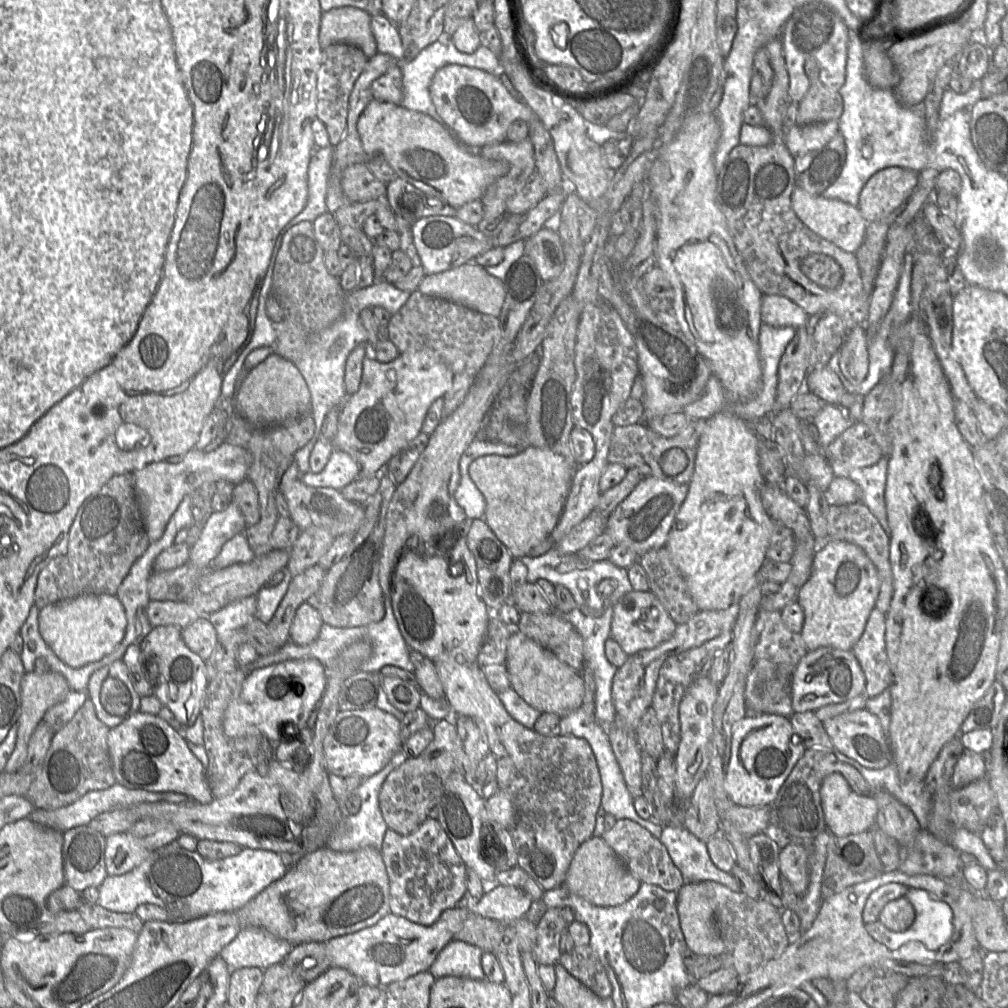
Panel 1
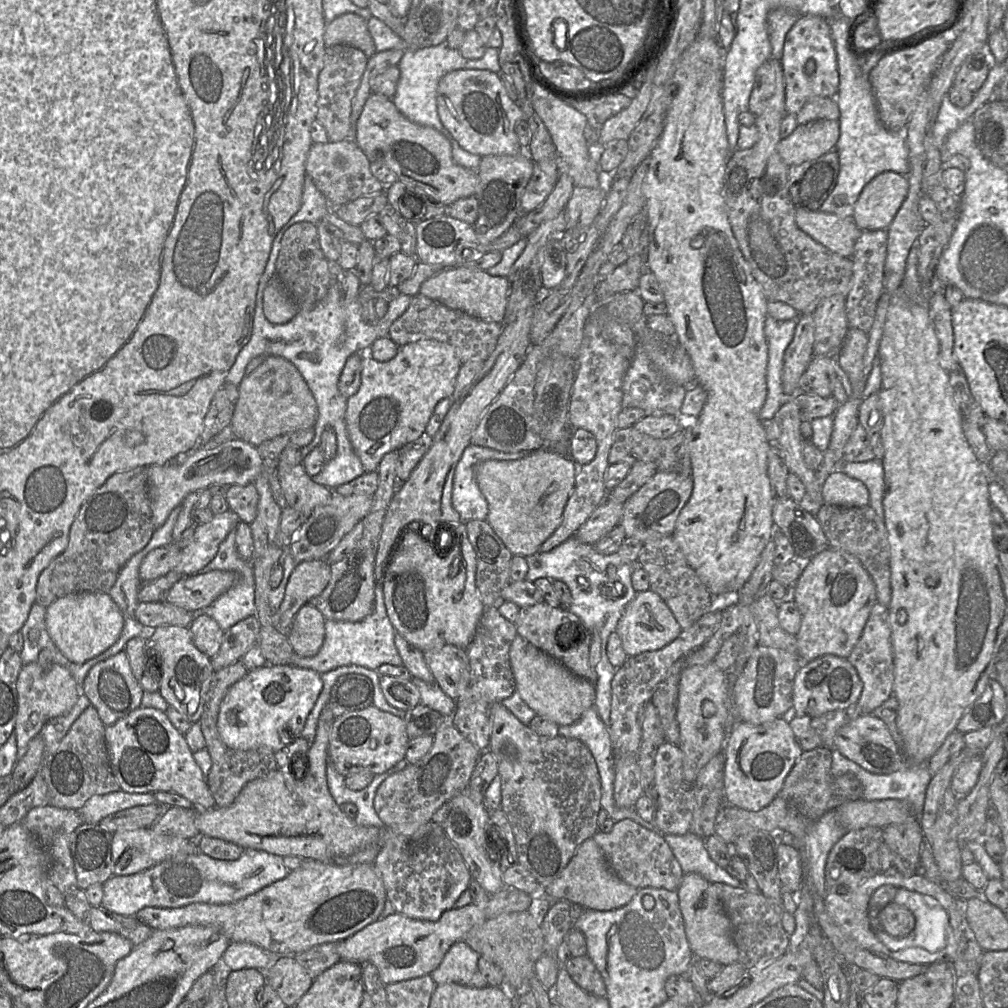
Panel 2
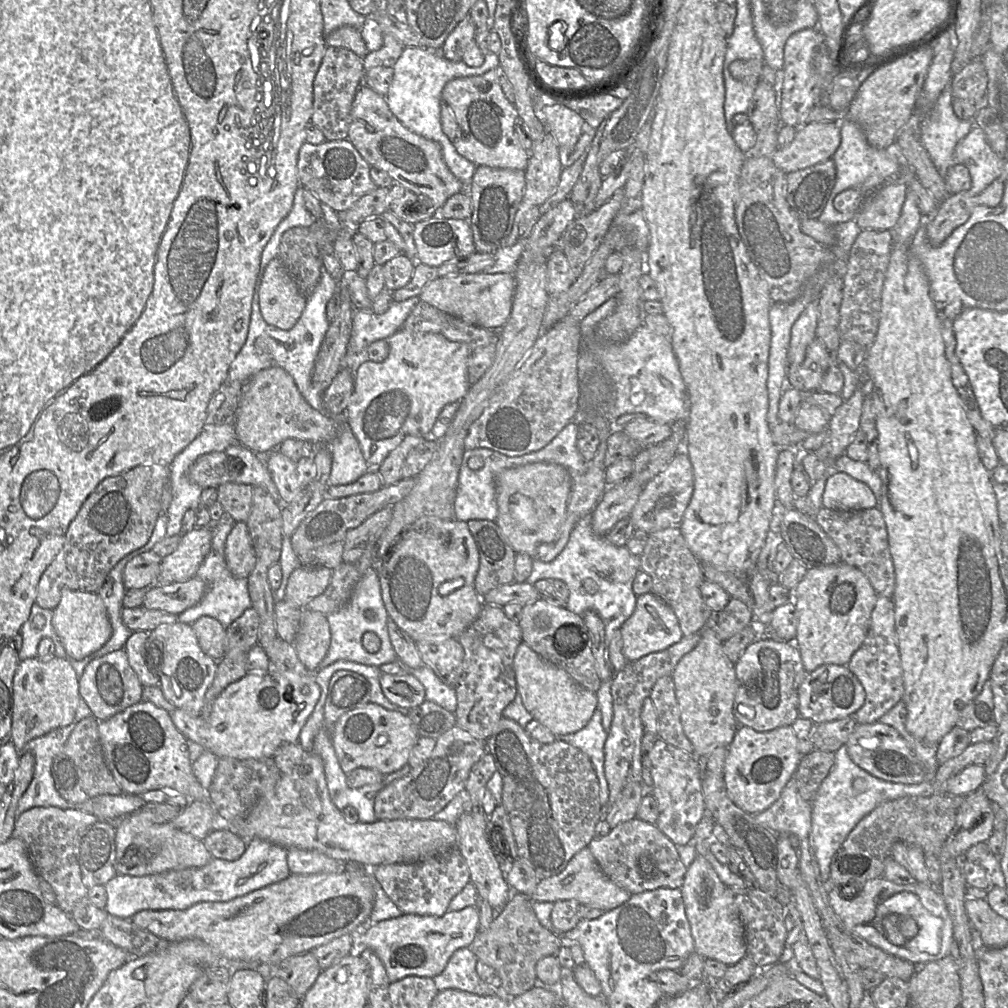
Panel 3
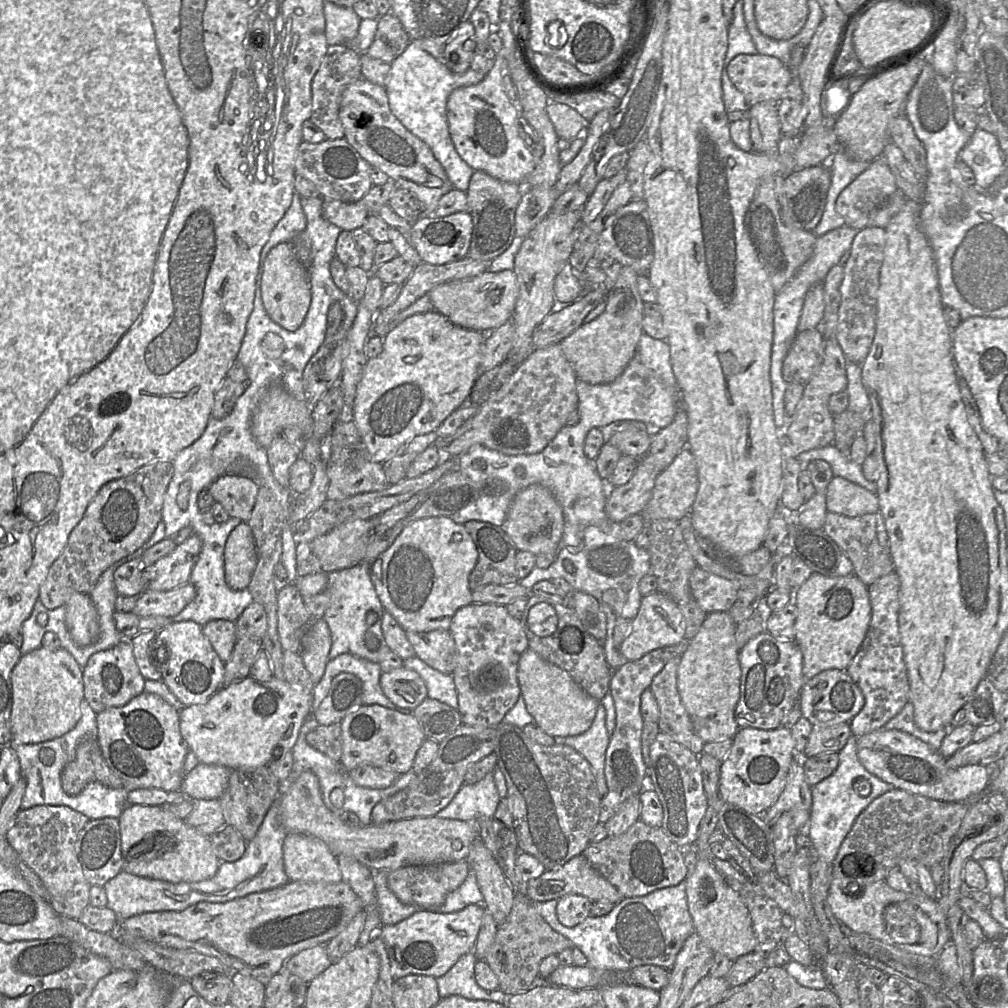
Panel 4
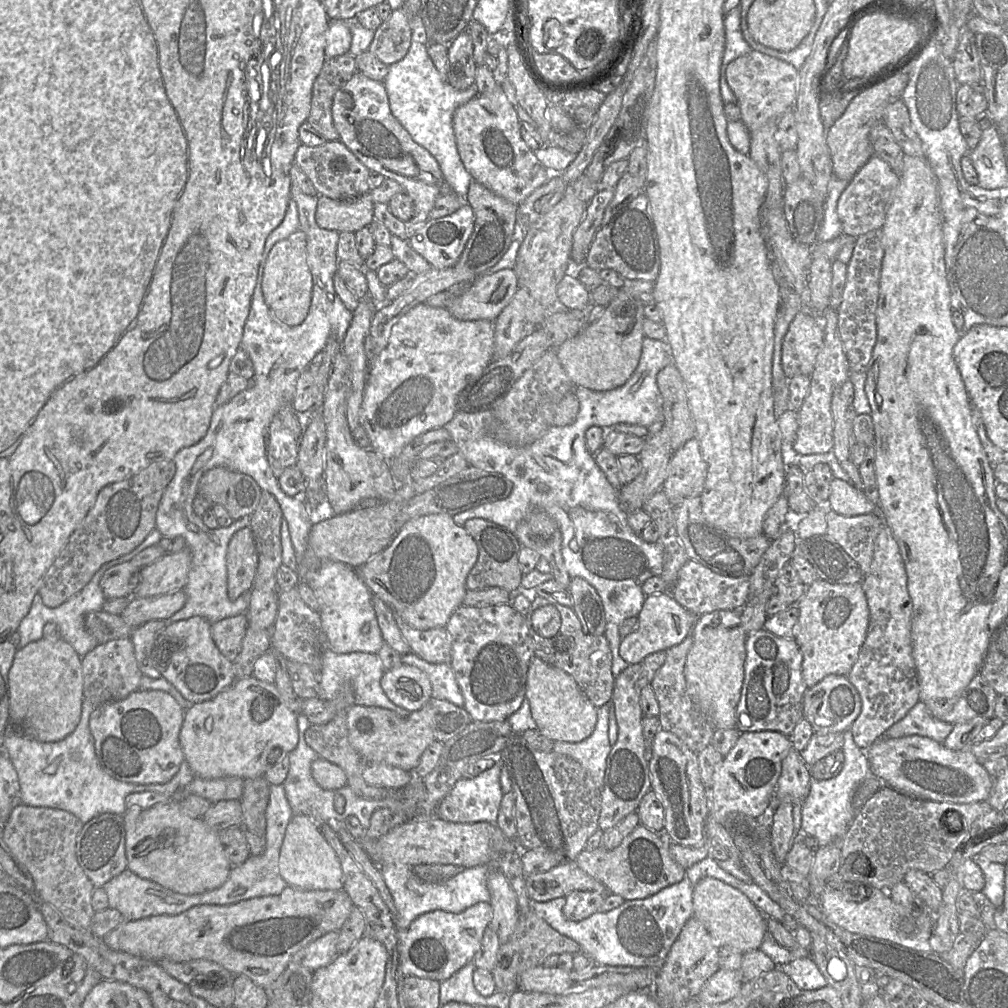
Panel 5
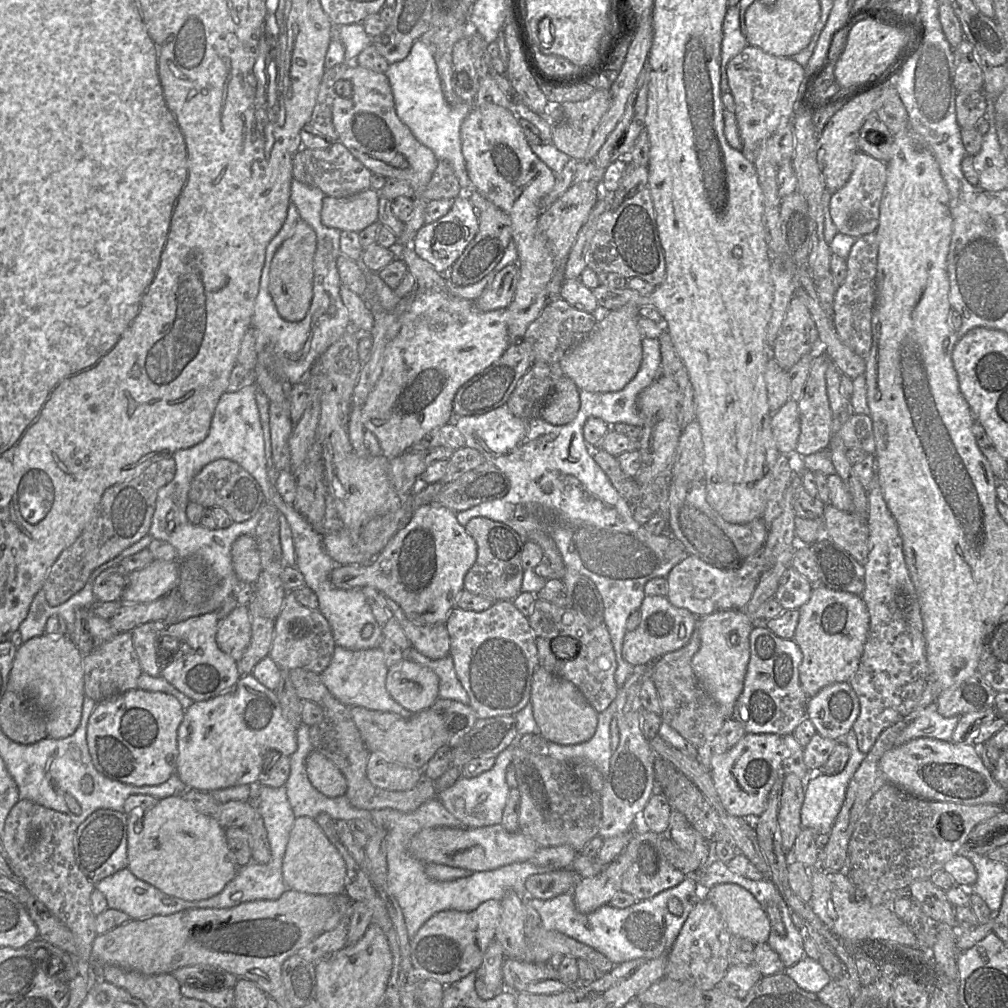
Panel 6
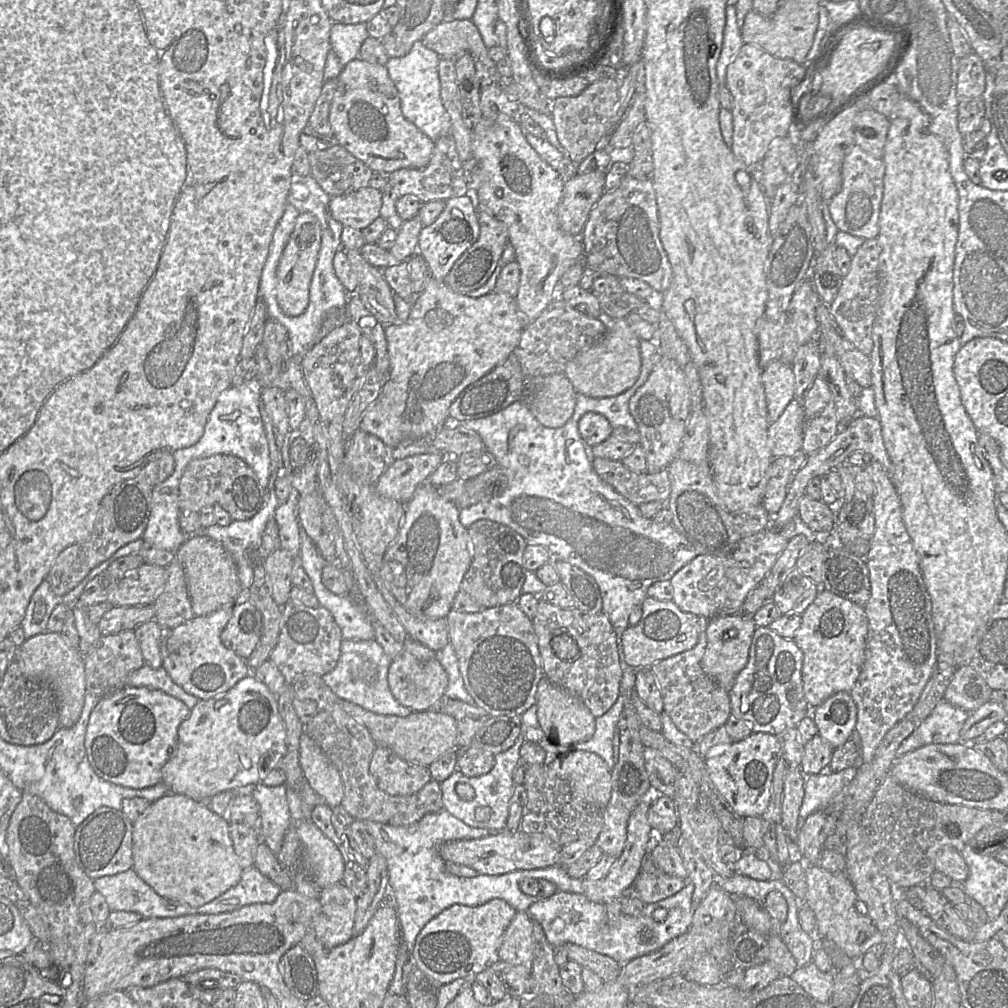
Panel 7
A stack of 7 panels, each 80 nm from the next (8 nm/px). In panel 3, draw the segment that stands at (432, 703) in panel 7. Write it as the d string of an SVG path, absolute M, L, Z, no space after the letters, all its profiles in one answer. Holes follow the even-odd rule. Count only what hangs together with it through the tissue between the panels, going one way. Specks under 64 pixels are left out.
M381 673L379 682L384 696L392 704L412 709L425 701L425 689L413 675Z

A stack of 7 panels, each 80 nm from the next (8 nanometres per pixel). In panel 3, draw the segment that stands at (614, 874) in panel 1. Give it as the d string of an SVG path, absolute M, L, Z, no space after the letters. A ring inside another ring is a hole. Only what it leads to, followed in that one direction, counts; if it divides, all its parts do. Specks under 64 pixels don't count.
M584 847L570 859L560 873L539 880L537 886L530 894L530 899L532 901L553 903L558 900L575 900L582 905L609 911L624 904L631 895L605 876L589 848Z

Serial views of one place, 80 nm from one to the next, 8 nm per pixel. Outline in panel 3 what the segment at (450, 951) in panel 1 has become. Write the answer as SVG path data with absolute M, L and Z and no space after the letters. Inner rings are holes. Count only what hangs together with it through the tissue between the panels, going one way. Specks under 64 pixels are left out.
M469 947L457 949L450 957L444 970L433 977L439 991L459 989L477 995L506 997L501 987L493 987L477 974L477 956Z

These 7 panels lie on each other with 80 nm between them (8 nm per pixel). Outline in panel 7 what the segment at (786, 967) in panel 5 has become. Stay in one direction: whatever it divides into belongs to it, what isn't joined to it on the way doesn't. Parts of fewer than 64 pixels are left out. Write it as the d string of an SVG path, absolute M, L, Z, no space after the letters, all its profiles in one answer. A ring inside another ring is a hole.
M810 962L803 967L798 967L789 977L816 1001L826 1003L830 1000L833 972L822 972L813 962Z

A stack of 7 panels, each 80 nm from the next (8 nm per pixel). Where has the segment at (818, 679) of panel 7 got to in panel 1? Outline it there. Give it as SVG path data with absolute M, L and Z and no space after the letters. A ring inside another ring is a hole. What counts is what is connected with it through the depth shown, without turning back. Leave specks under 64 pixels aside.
M840 540L818 542L811 575L801 587L797 599L804 613L800 634L807 651L820 647L851 650L863 634L879 590L877 570L860 547Z

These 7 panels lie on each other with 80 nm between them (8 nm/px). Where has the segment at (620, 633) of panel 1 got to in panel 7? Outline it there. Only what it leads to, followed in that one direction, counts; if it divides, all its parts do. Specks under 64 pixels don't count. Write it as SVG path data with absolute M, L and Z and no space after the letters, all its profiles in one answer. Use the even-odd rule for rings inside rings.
M646 597L642 616L637 625L629 626L622 634L621 643L625 662L635 668L650 668L654 663L692 649L698 642L698 616L681 611L671 601Z

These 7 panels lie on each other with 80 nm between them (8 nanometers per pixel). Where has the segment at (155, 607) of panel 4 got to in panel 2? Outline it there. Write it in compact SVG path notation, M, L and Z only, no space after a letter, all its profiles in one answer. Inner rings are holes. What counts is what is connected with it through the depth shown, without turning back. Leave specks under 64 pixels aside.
M222 570L202 571L191 576L184 576L168 591L164 601L193 613L201 613L202 609L227 592L237 580L238 575L235 572Z

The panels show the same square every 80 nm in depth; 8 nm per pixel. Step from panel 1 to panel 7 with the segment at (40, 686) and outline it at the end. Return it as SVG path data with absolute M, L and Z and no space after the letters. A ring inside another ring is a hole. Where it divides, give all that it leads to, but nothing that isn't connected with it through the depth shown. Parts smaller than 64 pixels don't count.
M48 631L26 639L17 648L15 661L25 677L47 684L54 692L59 712L59 728L70 728L75 725L86 695L83 657L60 633Z

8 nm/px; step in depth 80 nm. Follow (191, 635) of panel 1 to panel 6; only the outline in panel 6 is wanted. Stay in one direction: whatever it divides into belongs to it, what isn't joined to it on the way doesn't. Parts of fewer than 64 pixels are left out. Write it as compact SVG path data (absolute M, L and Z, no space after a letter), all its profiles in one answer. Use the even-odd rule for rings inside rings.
M245 604L237 605L218 625L216 642L234 661L240 660L251 639L251 615Z

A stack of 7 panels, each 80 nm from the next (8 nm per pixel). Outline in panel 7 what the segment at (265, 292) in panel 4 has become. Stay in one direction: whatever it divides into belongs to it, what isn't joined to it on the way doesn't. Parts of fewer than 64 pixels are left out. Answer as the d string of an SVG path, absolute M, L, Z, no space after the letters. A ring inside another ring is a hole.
M303 212L296 218L294 229L280 257L276 272L277 302L287 316L299 316L309 304L309 288L321 243L321 227L316 217Z

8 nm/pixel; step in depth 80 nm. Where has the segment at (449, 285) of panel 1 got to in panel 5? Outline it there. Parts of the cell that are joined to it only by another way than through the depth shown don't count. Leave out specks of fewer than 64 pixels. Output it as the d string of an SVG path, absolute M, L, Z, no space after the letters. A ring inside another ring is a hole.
M503 269L492 275L478 277L456 295L446 308L458 320L495 321L517 289L518 280L514 269Z

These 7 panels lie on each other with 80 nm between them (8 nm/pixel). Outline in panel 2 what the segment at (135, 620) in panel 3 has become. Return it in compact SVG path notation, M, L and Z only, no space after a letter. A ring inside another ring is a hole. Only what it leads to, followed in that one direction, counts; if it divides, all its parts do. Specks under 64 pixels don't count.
M165 601L140 602L135 610L135 618L147 628L163 625L189 627L194 613Z

